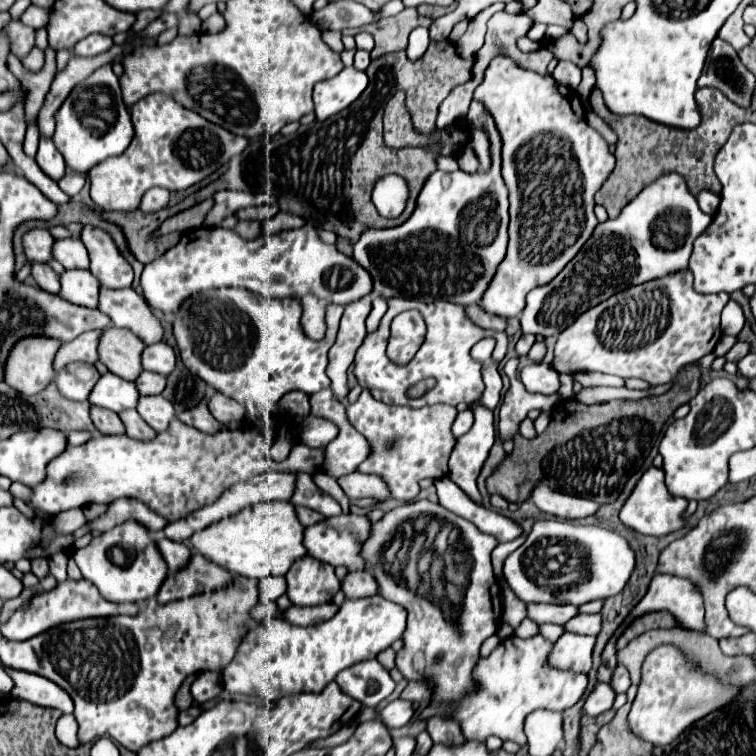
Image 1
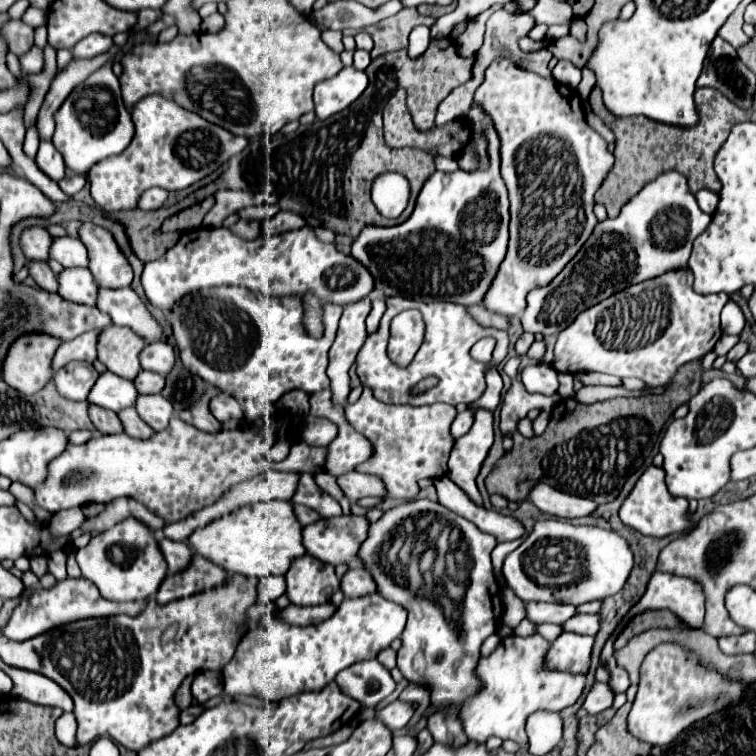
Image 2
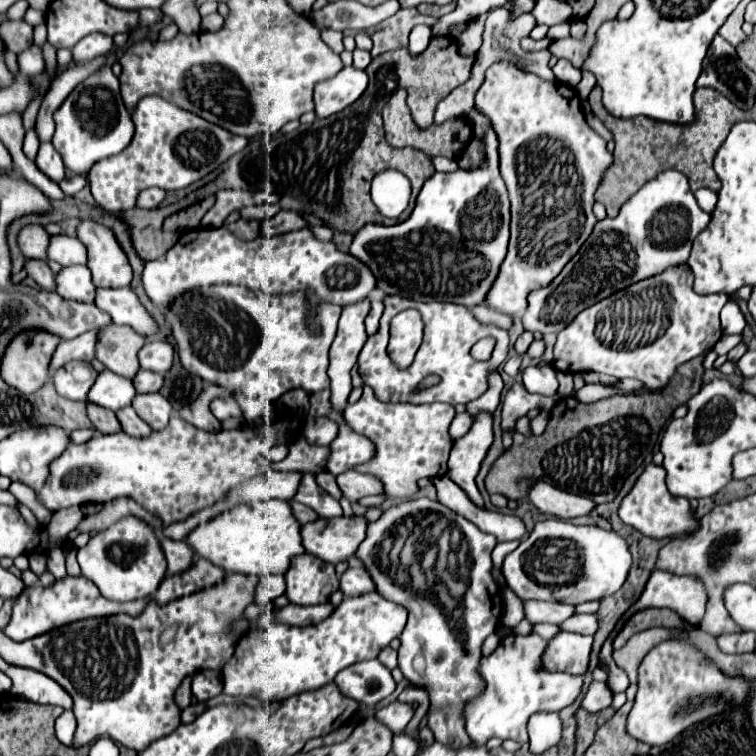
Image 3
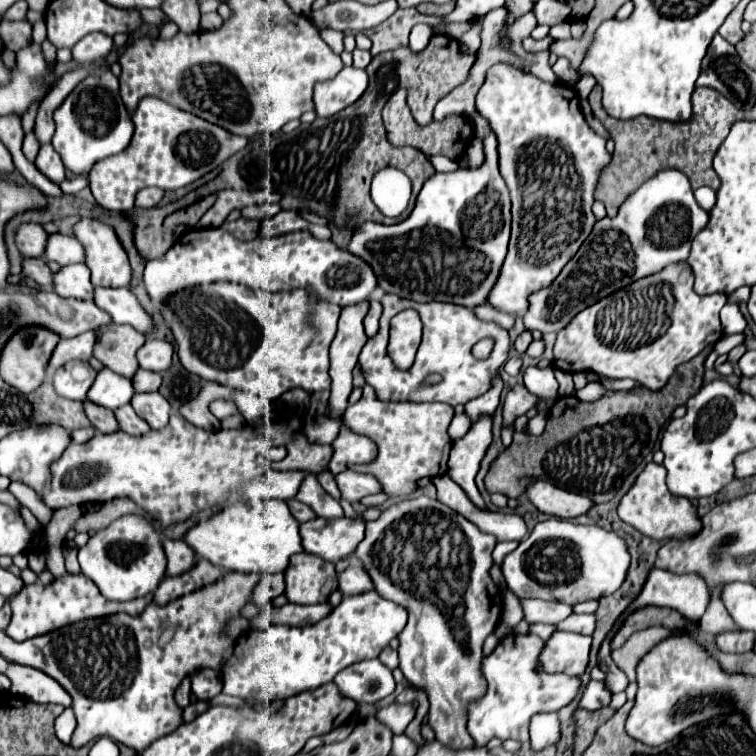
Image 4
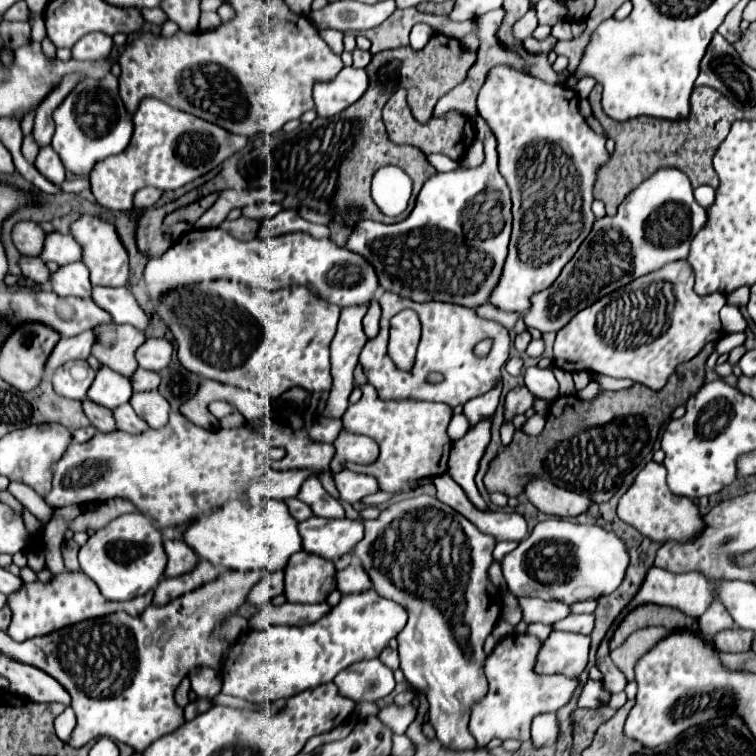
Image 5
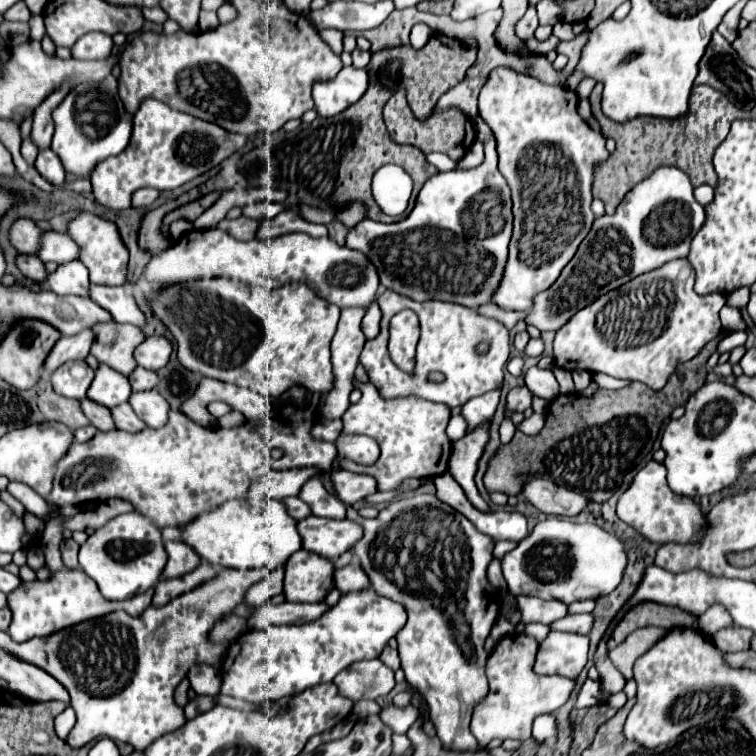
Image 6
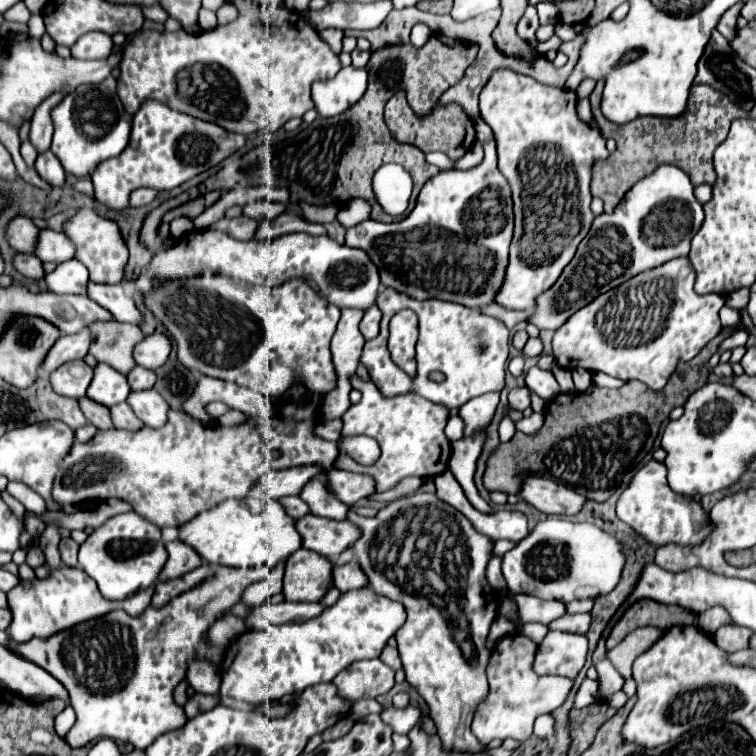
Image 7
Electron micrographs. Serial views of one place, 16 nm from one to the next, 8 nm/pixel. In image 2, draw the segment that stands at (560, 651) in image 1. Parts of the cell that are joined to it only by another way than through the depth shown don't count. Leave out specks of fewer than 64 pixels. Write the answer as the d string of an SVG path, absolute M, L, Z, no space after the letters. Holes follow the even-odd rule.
M562 632L556 640L550 642L544 662L550 670L586 674L590 668L592 644L594 644L594 636Z

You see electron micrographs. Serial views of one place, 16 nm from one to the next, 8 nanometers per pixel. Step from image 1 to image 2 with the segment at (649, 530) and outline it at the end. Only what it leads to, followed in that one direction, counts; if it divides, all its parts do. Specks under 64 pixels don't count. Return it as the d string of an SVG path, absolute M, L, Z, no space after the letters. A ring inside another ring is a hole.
M650 464L644 474L638 478L636 486L632 488L632 492L626 496L626 500L620 506L620 520L628 526L632 526L634 530L638 530L644 536L652 536L652 538L664 538L670 534L680 534L680 532L690 532L692 528L696 528L696 524L690 520L690 512L688 512L690 504L686 498L678 498L672 496L664 484L664 468L658 468L654 464Z

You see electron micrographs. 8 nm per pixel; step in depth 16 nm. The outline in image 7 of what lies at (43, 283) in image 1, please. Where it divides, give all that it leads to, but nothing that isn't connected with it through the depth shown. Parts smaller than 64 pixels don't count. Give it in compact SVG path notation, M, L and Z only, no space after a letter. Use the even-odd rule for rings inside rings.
M16 252L12 258L12 266L26 278L44 278L42 262L34 254L22 254Z

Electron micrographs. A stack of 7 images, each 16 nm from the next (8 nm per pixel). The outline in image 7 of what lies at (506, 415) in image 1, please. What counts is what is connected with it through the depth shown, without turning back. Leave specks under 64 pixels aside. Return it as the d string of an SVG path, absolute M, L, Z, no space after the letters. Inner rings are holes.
M524 386L524 388L514 388L514 390L510 392L508 400L510 400L510 406L512 406L512 408L516 408L516 410L522 412L524 408L530 406L530 392L528 392L526 386Z

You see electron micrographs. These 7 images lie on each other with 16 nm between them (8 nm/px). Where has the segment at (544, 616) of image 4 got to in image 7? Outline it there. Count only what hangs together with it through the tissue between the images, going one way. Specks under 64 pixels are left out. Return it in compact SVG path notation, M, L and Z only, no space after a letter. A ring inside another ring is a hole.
M510 594L512 600L518 604L520 610L520 620L522 622L540 622L548 624L556 620L558 616L566 614L566 608L558 600L540 600L536 596L524 596L524 594Z

